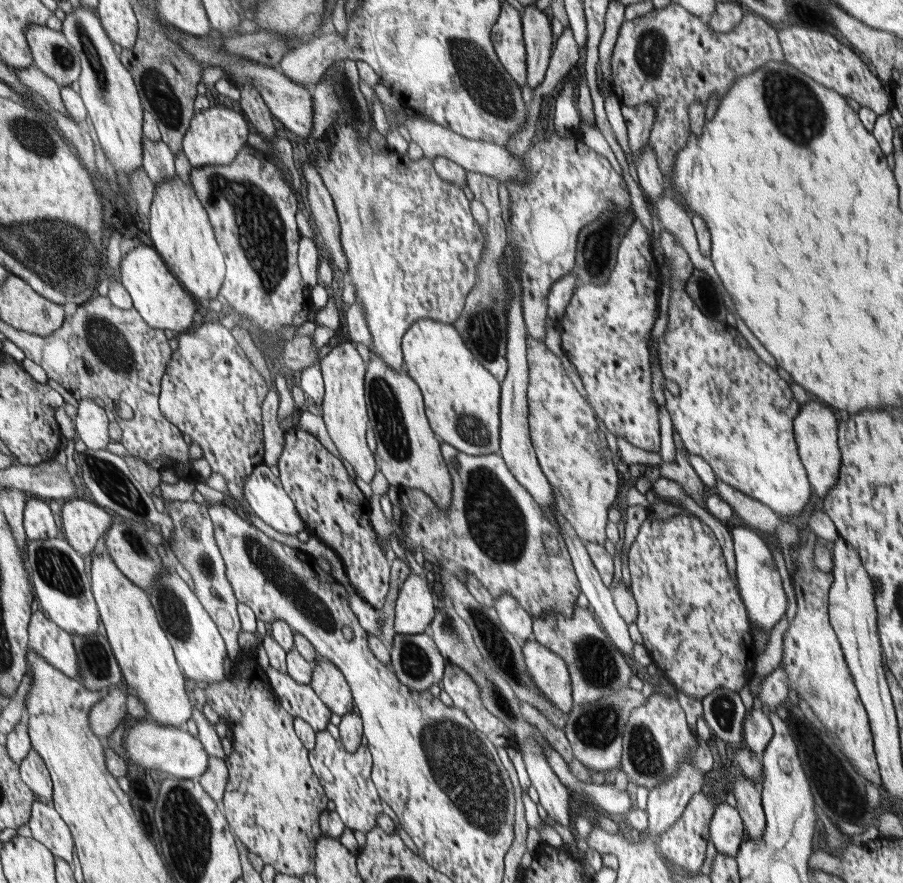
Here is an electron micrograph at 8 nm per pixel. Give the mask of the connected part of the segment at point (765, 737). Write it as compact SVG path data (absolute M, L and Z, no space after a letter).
M755 704L743 720L743 746L753 754L761 754L765 750L765 744L769 744L771 736L773 726L769 722L769 716L765 714L763 706Z

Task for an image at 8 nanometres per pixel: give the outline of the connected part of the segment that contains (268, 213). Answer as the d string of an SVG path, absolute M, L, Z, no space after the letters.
M245 146L239 150L235 160L227 166L205 166L191 168L191 186L197 194L199 204L207 212L207 220L213 228L219 250L223 252L225 276L221 284L221 296L229 302L231 310L247 314L247 324L265 330L265 334L277 334L281 326L295 326L305 320L305 308L311 306L309 292L305 292L305 282L301 282L301 270L297 266L295 254L299 252L299 234L295 228L295 196L281 176L281 172L267 162L263 152L255 152L255 148Z

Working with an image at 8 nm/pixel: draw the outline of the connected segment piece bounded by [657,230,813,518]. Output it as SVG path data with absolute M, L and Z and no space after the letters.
M661 230L661 234L659 234L659 248L661 248L661 252L663 252L665 268L667 268L667 272L669 272L669 278L667 278L667 280L669 280L669 282L667 282L667 284L669 284L669 300L667 300L667 326L665 326L663 336L659 336L659 340L657 340L657 362L659 362L659 370L661 370L663 378L669 378L669 380L673 380L673 382L679 386L679 394L677 394L677 396L671 396L667 390L661 390L661 392L663 392L663 400L665 400L665 410L667 410L669 416L671 416L673 436L675 436L675 434L679 436L679 440L681 440L683 448L687 450L687 454L695 454L695 456L703 458L703 460L711 466L711 470L713 470L713 474L715 474L715 478L717 478L719 482L725 482L725 484L729 484L731 488L735 488L735 490L739 490L739 492L743 492L743 494L747 494L747 496L751 496L751 498L763 502L763 504L769 506L773 512L777 512L781 518L783 518L785 514L791 516L791 514L801 512L801 508L805 506L805 502L809 502L809 494L813 492L811 486L809 486L809 480L807 480L807 472L805 472L805 468L803 468L803 464L801 464L801 460L799 460L797 442L795 442L795 434L793 434L793 418L799 414L801 404L799 404L797 400L793 400L793 394L791 394L791 390L789 390L791 386L789 386L785 380L781 380L781 378L775 374L775 370L771 370L767 364L763 364L763 362L755 356L755 352L751 350L751 346L741 338L741 334L739 334L735 328L727 326L725 322L709 320L709 318L695 306L695 302L693 302L691 298L687 298L687 294L685 294L685 284L687 284L687 280L689 280L689 276L691 276L691 272L693 272L693 264L689 262L687 252L679 246L679 242L673 238L673 234Z

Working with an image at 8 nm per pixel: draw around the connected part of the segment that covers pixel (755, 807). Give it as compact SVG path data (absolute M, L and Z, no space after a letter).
M735 776L731 794L735 798L735 810L743 820L745 836L759 838L765 828L765 816L761 810L761 794L755 790L755 784L743 776Z

